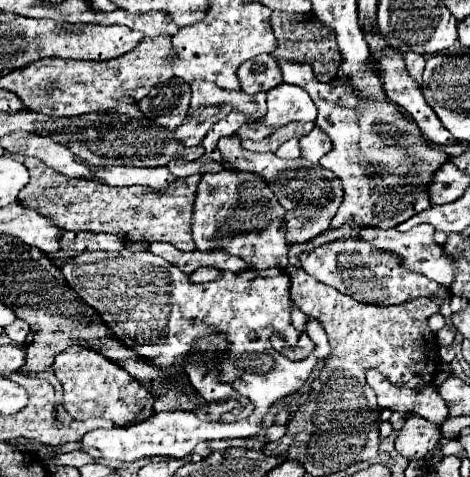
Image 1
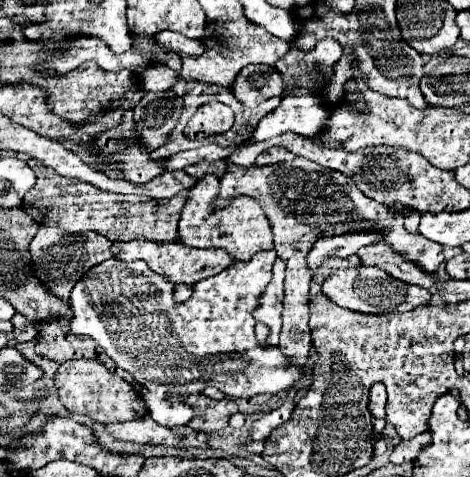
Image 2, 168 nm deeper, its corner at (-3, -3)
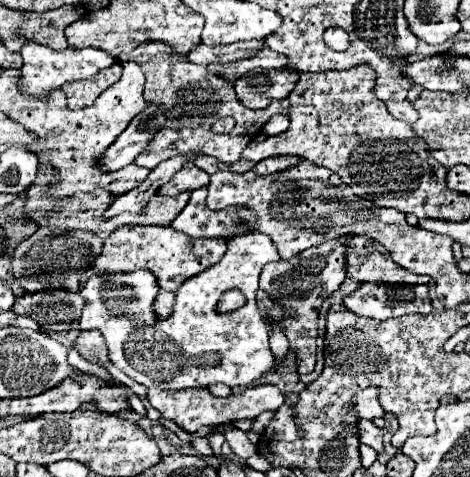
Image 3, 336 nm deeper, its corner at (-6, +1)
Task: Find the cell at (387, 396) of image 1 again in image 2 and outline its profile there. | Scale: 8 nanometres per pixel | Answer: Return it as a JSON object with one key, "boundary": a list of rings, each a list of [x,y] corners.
{"boundary":[[[375,383],[371,387],[371,395],[369,395],[369,411],[373,413],[373,417],[385,417],[385,405],[387,405],[385,385]]]}

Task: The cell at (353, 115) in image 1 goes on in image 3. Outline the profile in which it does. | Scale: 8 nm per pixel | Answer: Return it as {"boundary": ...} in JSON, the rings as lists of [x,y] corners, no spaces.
{"boundary":[[[346,237],[326,241],[324,245],[310,247],[290,259],[278,259],[274,263],[268,263],[264,267],[264,273],[260,275],[260,289],[282,307],[284,321],[280,323],[280,329],[290,341],[290,349],[296,351],[296,371],[300,375],[312,373],[316,365],[316,337],[318,337],[318,311],[336,289],[340,289],[342,281],[346,279],[346,259],[342,245]]]}

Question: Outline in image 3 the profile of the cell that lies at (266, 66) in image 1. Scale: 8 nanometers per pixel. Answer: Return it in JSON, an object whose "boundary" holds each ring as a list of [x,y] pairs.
{"boundary":[[[252,69],[234,81],[240,103],[248,109],[264,109],[274,99],[286,99],[296,87],[298,73],[288,69]]]}

